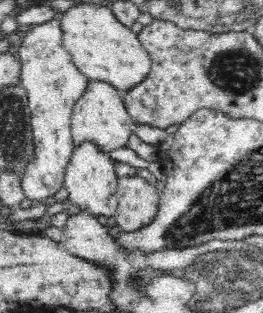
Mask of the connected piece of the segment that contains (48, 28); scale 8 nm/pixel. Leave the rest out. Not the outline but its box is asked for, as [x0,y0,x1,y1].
[18,20,90,202]

